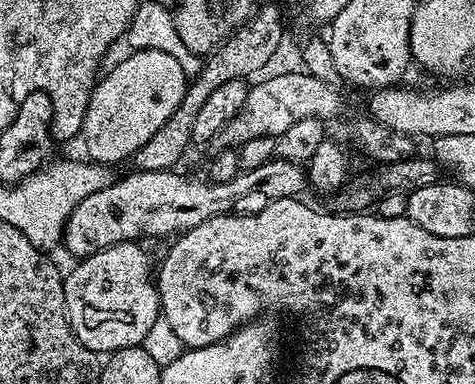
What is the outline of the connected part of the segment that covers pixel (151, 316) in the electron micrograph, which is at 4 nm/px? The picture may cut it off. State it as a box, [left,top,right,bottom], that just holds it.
[63,241,161,356]

